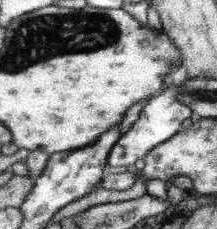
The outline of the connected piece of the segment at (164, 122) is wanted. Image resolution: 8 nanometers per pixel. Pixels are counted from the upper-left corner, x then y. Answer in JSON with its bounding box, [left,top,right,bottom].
[108,85,193,166]

